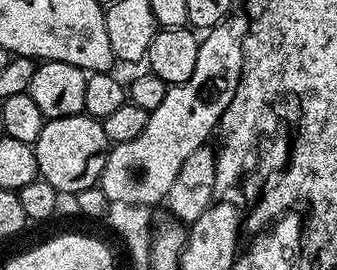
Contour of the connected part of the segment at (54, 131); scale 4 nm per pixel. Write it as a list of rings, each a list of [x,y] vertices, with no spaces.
[[[81,114],[57,120],[45,119],[42,134],[38,134],[34,147],[42,179],[50,182],[50,186],[54,186],[61,194],[75,194],[97,187],[110,142],[101,121]]]

